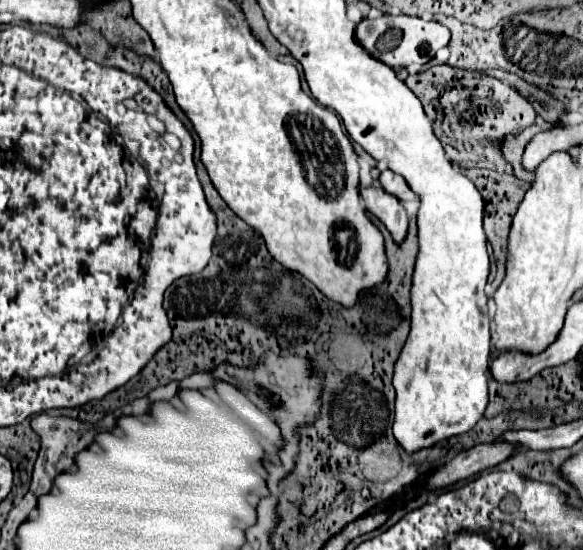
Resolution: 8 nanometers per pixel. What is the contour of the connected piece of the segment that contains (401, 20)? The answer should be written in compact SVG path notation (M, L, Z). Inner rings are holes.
M381 16L377 20L365 18L357 24L357 42L377 60L385 62L387 66L409 66L409 64L425 64L429 62L435 52L449 42L449 30L439 22L427 22L417 16Z

